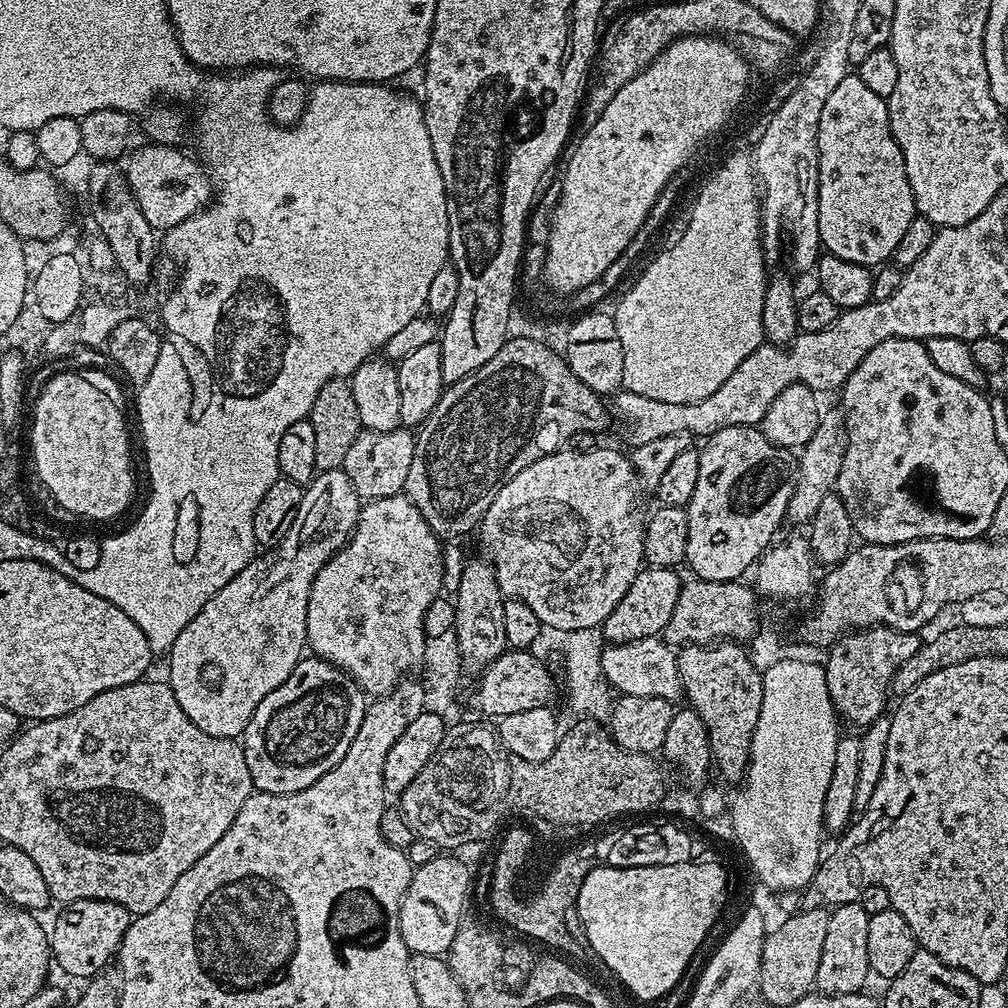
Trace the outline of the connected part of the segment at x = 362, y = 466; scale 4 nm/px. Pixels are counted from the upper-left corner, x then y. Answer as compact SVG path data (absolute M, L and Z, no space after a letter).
M399 426L388 433L361 430L354 438L354 446L346 453L343 462L345 474L356 487L361 501L377 500L399 496L406 486L406 474L410 474L410 462L414 462L415 435L409 429Z

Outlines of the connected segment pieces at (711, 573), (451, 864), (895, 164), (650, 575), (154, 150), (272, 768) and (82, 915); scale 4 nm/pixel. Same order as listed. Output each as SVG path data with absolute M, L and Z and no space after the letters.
M730 426L726 430L718 430L718 434L707 437L705 448L699 449L700 461L698 462L698 483L694 485L694 494L686 506L688 513L688 537L686 538L686 564L692 567L691 575L697 580L709 580L710 582L726 582L727 580L739 581L744 571L751 569L770 545L777 539L776 530L785 521L788 515L788 503L790 494L794 494L794 468L788 464L789 449L780 448L768 441L759 427L743 428L742 426Z
M436 854L430 862L415 865L410 886L404 891L400 903L398 926L402 930L402 942L406 942L409 953L434 954L444 956L454 942L454 934L458 934L458 926L465 919L464 903L468 900L468 887L472 884L472 876L468 868L456 854Z
M849 74L842 78L830 98L826 98L826 106L822 106L816 145L818 230L823 251L848 262L867 266L880 266L891 261L898 242L902 242L902 234L906 234L910 222L918 213L914 194L910 190L910 178L906 178L906 162L890 126L887 99L874 94L874 90L869 90L858 74Z
M641 567L640 573L634 578L634 582L626 594L622 594L622 600L604 620L602 633L608 644L625 644L651 636L659 637L664 628L670 622L670 614L674 612L674 602L678 600L682 577L679 571L671 568Z
M144 142L141 148L135 148L133 147L127 153L126 159L123 161L123 173L130 191L133 192L133 196L142 210L143 217L157 233L163 234L169 228L179 227L186 218L190 218L195 212L200 211L205 204L209 203L214 192L214 184L199 159L193 158L191 160L190 157L183 156L179 152L181 150L179 147L170 144Z
M319 656L301 658L294 670L290 670L290 678L286 678L286 682L278 686L278 690L270 690L270 694L266 694L262 702L258 702L258 710L254 710L244 731L242 743L246 766L250 766L253 789L289 796L298 790L314 786L314 782L318 782L322 774L338 766L346 750L350 750L350 742L354 742L354 734L358 734L358 726L362 726L365 707L366 693L348 673L335 668L329 660L321 660Z
M79 900L65 904L59 909L56 921L50 924L50 947L55 967L60 967L68 976L77 976L80 982L96 978L108 963L113 963L119 953L120 943L126 930L132 924L133 913L128 912L118 902L105 900Z

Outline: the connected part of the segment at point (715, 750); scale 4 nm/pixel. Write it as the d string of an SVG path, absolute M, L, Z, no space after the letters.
M730 640L683 645L676 653L676 661L683 699L702 718L708 731L715 771L720 771L724 780L743 781L758 714L762 714L763 671L754 666L749 653L739 643Z

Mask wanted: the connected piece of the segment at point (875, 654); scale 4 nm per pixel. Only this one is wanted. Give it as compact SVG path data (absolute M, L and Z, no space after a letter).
M883 626L844 633L835 644L828 648L829 660L823 667L826 674L826 690L832 699L832 706L837 717L843 723L845 720L846 723L857 724L858 729L864 730L879 716L885 715L886 708L884 707L888 704L894 674L898 666L902 666L902 662L906 662L906 658L910 658L910 654L914 654L920 648L921 643L921 637L915 632L899 632Z

